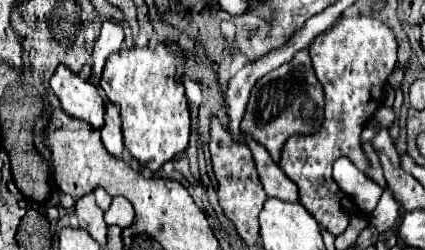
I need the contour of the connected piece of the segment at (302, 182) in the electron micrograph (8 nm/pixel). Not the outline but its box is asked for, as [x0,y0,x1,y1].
[280,16,396,234]

